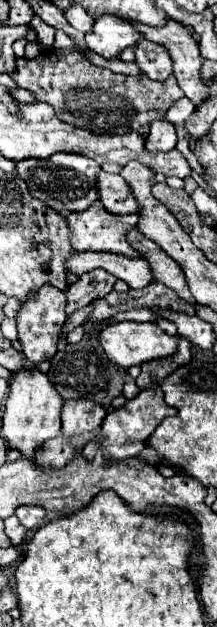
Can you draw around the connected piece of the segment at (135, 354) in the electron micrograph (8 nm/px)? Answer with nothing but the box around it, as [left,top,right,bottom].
[100,322,178,368]

